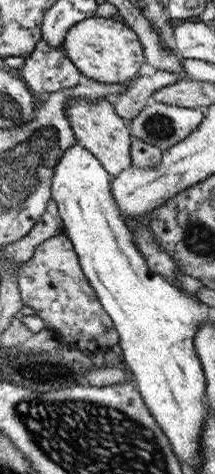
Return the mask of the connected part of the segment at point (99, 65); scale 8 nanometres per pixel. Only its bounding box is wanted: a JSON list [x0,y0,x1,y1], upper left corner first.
[62,16,146,84]

